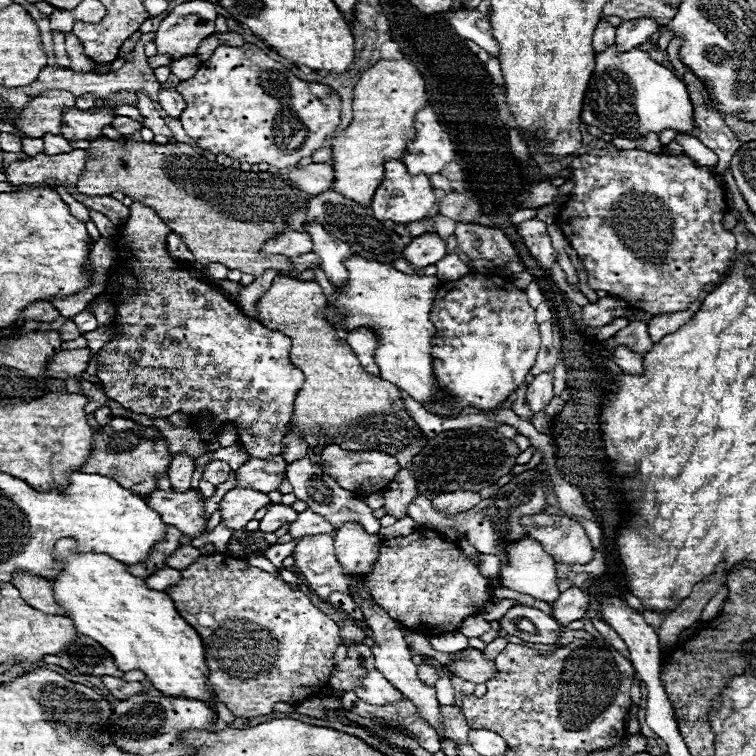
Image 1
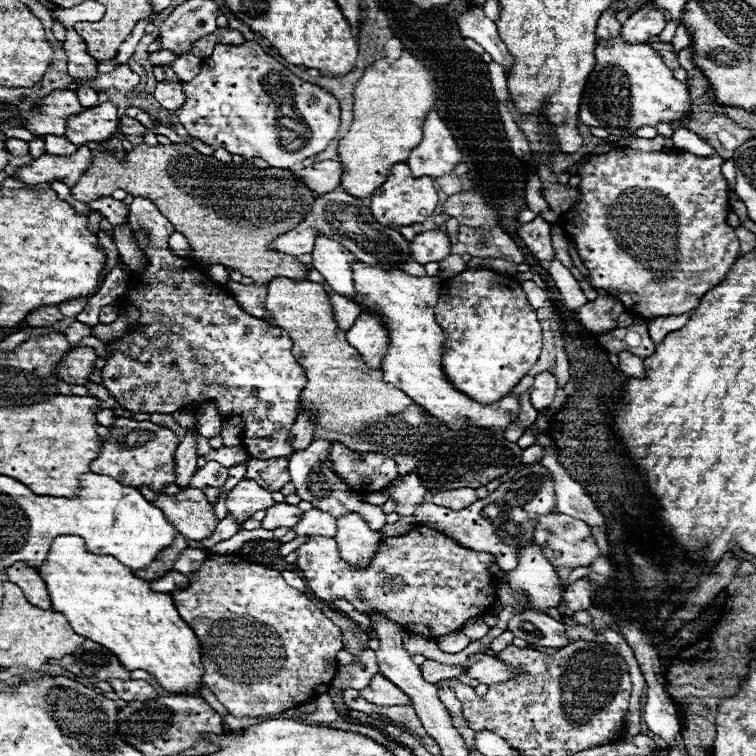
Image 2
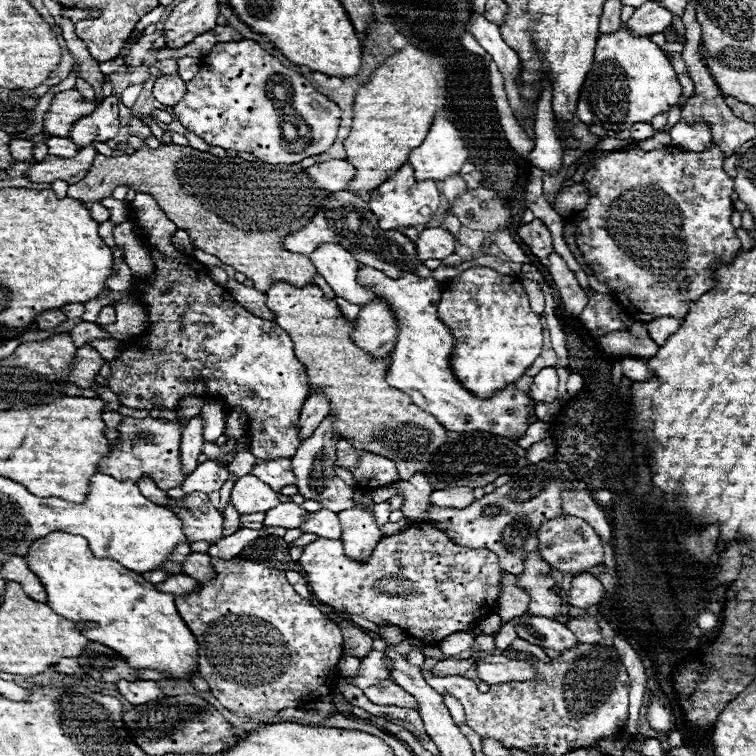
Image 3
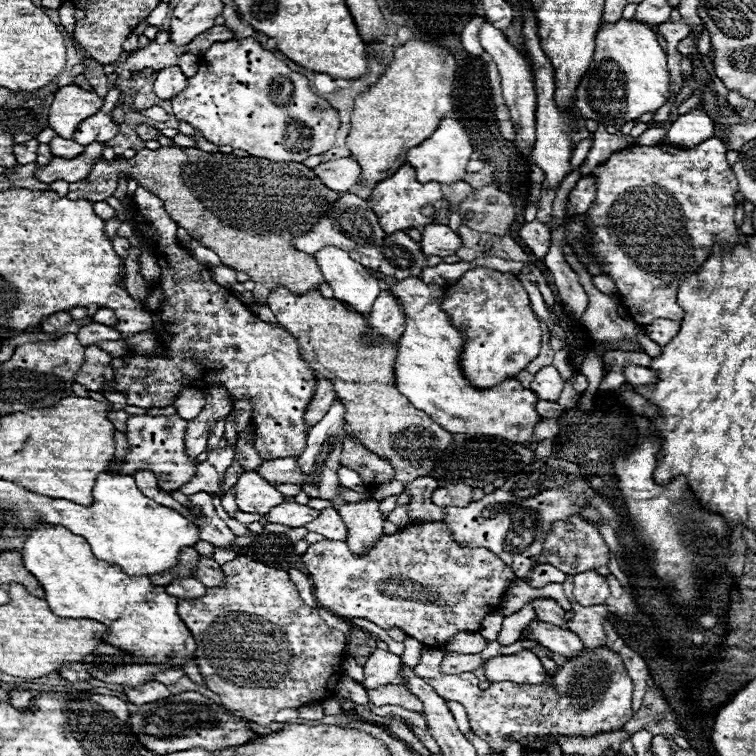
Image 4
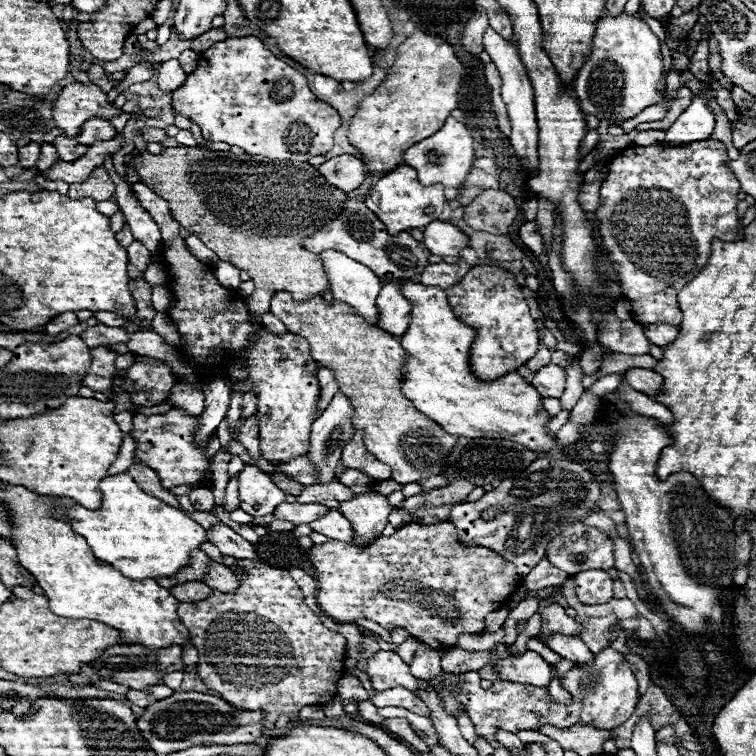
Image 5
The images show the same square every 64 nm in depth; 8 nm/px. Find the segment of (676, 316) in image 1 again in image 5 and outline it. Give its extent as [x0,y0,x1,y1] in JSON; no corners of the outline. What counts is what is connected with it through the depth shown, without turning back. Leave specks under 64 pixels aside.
[644,324,678,346]

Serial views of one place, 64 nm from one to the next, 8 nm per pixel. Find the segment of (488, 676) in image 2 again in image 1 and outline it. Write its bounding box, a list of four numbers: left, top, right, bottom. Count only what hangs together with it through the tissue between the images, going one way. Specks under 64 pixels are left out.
[448,648,498,684]

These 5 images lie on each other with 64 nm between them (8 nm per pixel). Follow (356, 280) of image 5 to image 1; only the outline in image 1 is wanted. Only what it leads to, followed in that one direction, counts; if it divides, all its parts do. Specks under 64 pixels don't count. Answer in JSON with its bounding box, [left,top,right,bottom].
[306,224,352,288]

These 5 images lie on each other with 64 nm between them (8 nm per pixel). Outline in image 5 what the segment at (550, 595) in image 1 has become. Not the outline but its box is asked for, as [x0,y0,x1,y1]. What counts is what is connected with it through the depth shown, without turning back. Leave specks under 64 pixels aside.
[538,604,580,640]

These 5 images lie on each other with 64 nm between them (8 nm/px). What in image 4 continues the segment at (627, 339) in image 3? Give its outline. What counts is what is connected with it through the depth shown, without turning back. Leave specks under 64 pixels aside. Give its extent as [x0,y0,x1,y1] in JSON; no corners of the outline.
[638,332,662,358]

